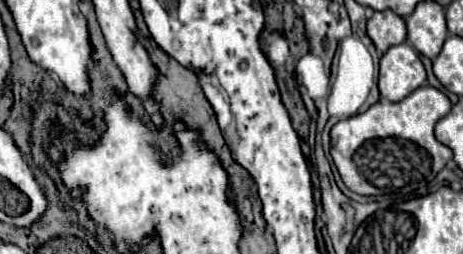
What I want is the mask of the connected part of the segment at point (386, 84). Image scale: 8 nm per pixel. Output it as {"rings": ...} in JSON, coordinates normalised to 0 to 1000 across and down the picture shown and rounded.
{"rings":[[[862,169],[836,193],[819,240],[819,358],[836,398],[866,398],[922,319],[918,264],[892,185]]]}

